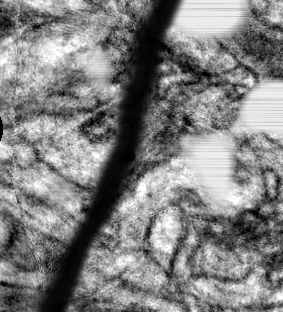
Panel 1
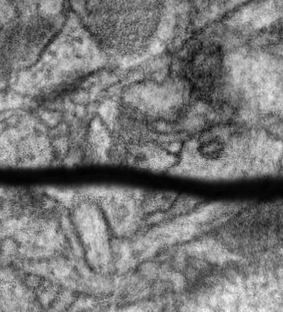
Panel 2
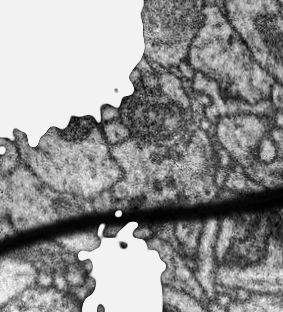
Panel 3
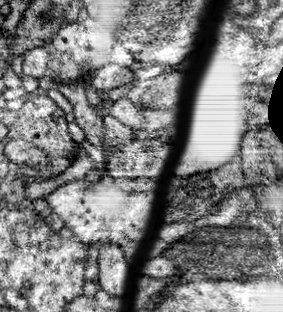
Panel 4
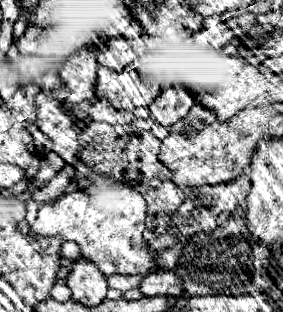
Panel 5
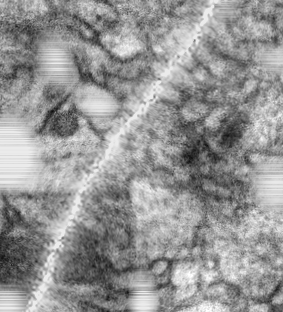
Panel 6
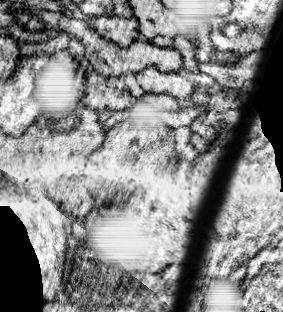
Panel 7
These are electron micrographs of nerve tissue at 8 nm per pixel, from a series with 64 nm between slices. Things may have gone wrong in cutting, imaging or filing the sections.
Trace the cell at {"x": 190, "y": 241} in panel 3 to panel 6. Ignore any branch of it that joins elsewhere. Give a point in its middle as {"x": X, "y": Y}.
{"x": 184, "y": 273}

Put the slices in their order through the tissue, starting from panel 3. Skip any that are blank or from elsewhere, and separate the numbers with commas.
3, 1, 2, 4, 5, 6, 7

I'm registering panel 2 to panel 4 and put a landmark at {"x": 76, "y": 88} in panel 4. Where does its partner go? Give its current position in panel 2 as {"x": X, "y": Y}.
{"x": 62, "y": 98}

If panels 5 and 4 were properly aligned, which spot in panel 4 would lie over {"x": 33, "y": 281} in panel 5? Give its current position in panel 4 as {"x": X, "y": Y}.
{"x": 69, "y": 284}

